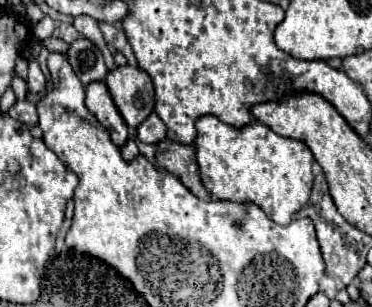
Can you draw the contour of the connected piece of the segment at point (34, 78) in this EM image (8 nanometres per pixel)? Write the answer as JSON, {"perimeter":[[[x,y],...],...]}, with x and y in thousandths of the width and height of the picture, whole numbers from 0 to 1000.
{"perimeter":[[[81,192],[81,199],[75,199],[75,257],[70,257],[70,277],[75,277],[75,296],[86,296],[86,303],[113,296],[118,277],[124,277],[124,251],[118,251],[118,238],[108,231],[97,192]]]}

